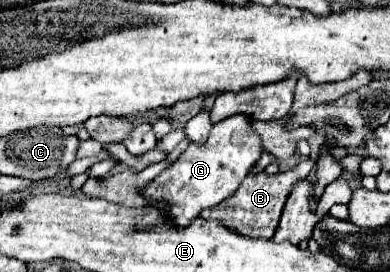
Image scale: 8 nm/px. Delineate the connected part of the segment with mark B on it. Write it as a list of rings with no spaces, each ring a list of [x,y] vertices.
[[[306,157],[292,169],[292,173],[290,171],[288,173],[276,173],[276,175],[268,175],[264,171],[262,173],[248,173],[244,183],[228,199],[224,199],[224,203],[204,211],[204,219],[218,219],[220,223],[226,223],[228,227],[232,227],[234,231],[240,231],[244,235],[270,239],[278,227],[278,219],[282,213],[284,201],[292,191],[292,185],[298,179],[308,177],[310,171],[314,169],[314,165],[316,165],[316,161]]]

